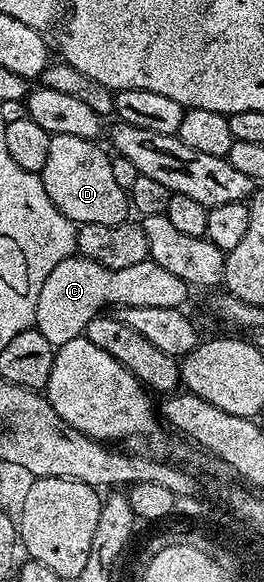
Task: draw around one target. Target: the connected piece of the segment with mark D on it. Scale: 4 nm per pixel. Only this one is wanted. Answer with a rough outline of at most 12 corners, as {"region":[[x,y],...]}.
{"region":[[53,135],[40,172],[75,224],[132,214],[97,141]]}

